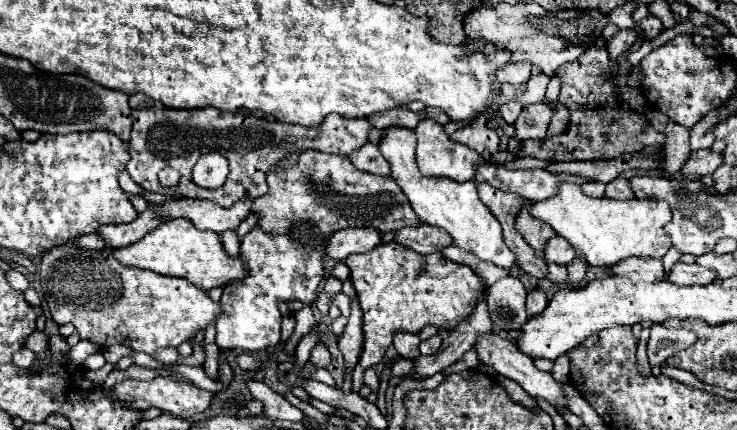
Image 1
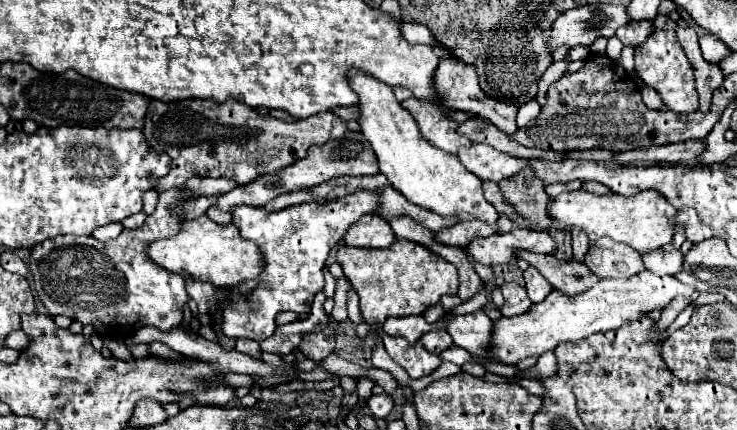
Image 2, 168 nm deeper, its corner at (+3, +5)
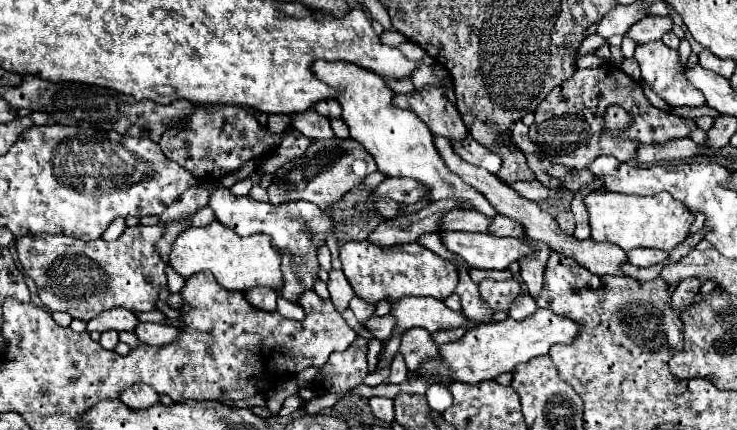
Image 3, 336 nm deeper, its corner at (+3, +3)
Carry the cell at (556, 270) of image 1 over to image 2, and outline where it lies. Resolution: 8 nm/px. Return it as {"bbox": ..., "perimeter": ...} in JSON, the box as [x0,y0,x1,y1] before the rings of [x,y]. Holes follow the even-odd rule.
{"bbox":[549,227,571,261],"perimeter":[[[551,227],[549,231],[557,241],[557,253],[553,253],[553,255],[561,261],[571,261],[571,233],[567,229],[559,229],[559,227]]]}

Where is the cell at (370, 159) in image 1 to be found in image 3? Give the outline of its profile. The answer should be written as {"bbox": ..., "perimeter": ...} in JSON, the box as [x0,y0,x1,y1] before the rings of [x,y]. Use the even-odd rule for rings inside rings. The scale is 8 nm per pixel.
{"bbox":[269,139,377,211],"perimeter":[[[329,139],[329,141],[313,141],[305,155],[291,159],[283,167],[275,171],[275,179],[269,193],[269,203],[289,203],[289,201],[311,201],[321,211],[329,211],[335,203],[343,199],[343,195],[359,185],[367,175],[377,171],[373,157],[361,147],[361,143],[349,139]]]}

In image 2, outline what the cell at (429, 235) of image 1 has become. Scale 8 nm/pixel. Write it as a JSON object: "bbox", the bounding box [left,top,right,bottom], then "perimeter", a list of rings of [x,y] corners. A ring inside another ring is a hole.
{"bbox":[433,221,497,249],"perimeter":[[[465,221],[465,223],[457,223],[453,227],[445,227],[433,235],[435,235],[435,241],[439,241],[443,245],[453,245],[453,247],[465,249],[473,239],[489,237],[491,233],[497,233],[497,225],[487,225],[481,221]]]}

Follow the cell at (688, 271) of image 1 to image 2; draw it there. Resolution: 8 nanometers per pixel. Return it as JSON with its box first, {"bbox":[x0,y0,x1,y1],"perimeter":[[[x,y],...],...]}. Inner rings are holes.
{"bbox":[643,249,683,277],"perimeter":[[[655,249],[653,253],[643,255],[643,263],[645,263],[645,269],[651,273],[675,277],[681,271],[683,253],[677,249],[667,249],[667,251]]]}

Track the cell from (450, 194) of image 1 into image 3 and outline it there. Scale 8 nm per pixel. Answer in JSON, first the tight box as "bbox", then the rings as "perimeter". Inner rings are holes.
{"bbox":[311,61,497,217],"perimeter":[[[315,61],[311,66],[315,77],[333,89],[343,89],[337,95],[337,103],[341,105],[341,119],[345,121],[349,135],[361,143],[375,159],[377,169],[385,173],[387,177],[411,177],[429,187],[429,201],[439,199],[457,199],[457,201],[469,201],[475,211],[493,217],[497,211],[493,211],[493,205],[471,185],[465,185],[455,173],[451,173],[443,159],[439,157],[433,135],[427,129],[427,125],[409,109],[397,109],[391,105],[393,91],[387,87],[387,83],[375,73],[365,67],[345,63],[345,61]]]}

